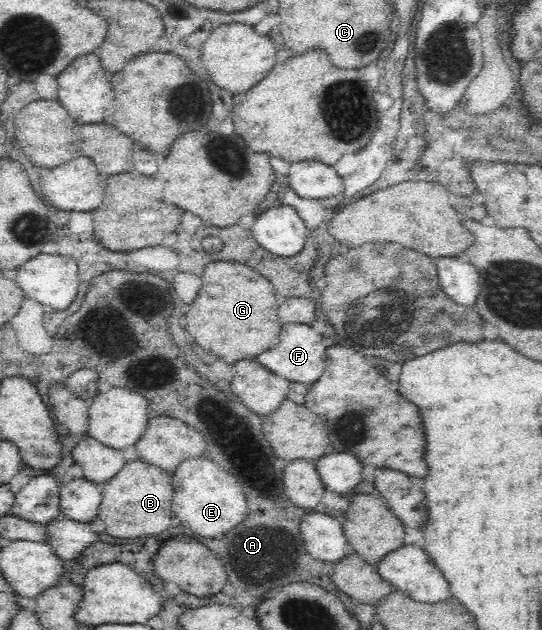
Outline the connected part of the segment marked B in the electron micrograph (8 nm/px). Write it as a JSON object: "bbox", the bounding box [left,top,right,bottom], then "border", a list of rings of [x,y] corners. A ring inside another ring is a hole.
{"bbox":[99,459,175,538],"border":[[[136,459],[127,464],[102,487],[103,500],[99,518],[107,527],[107,535],[115,538],[151,538],[171,526],[175,514],[172,509],[174,486],[172,476],[162,468]]]}

